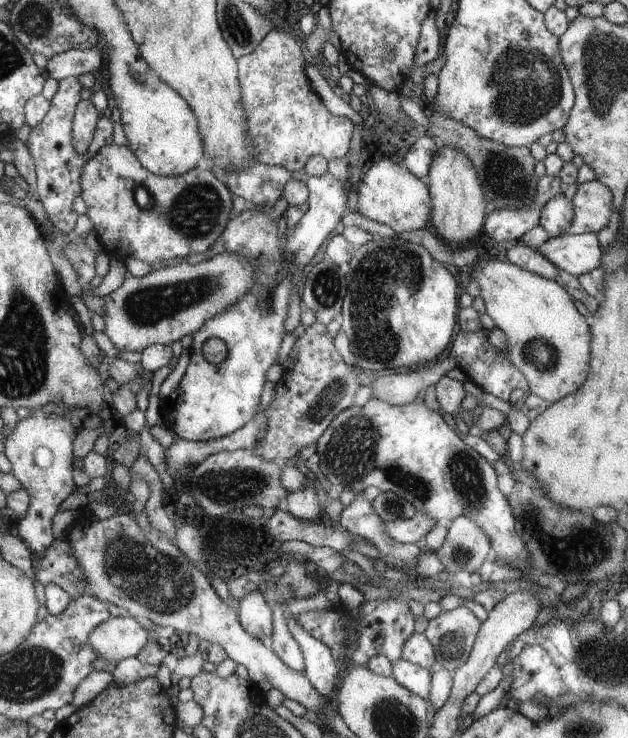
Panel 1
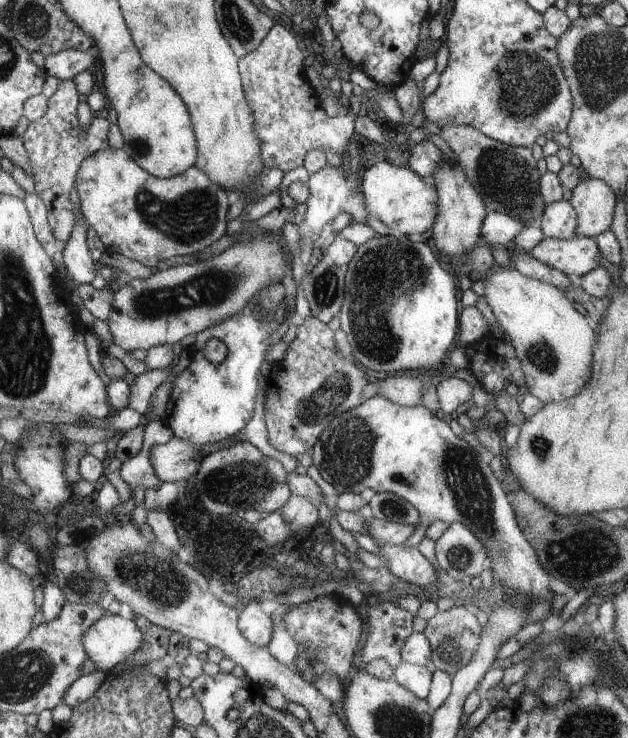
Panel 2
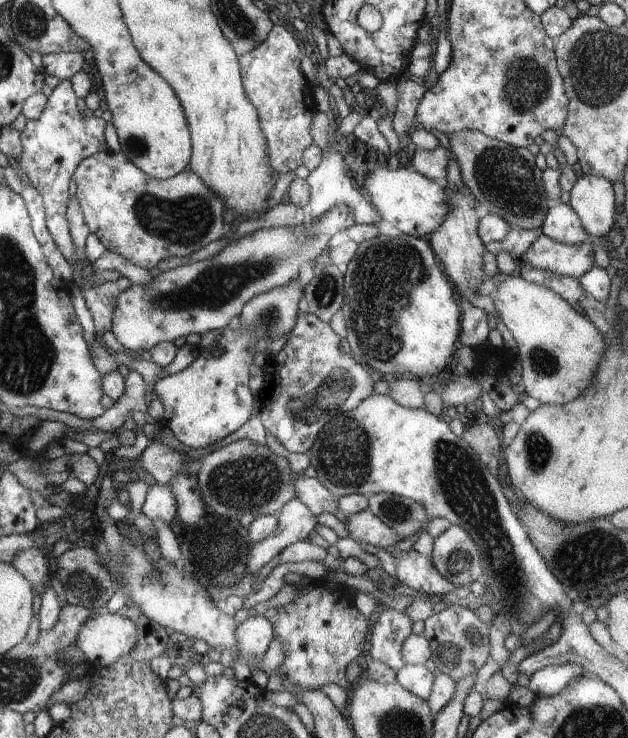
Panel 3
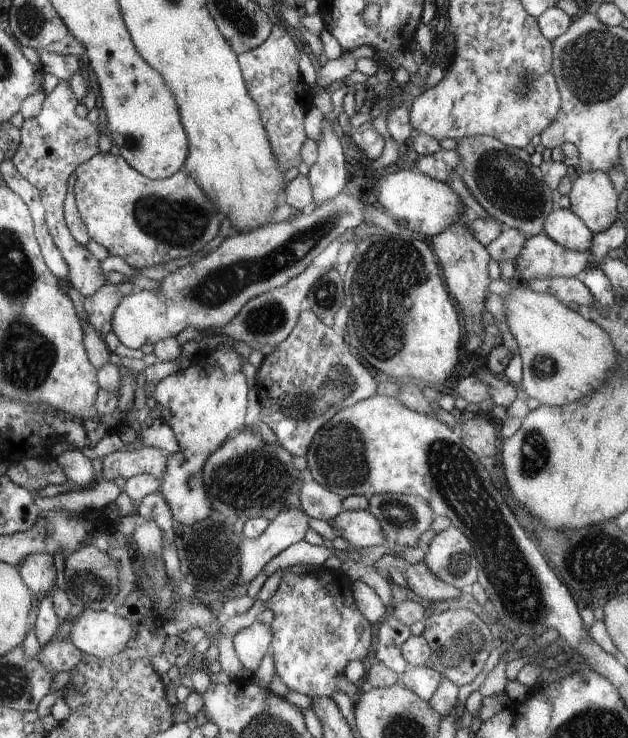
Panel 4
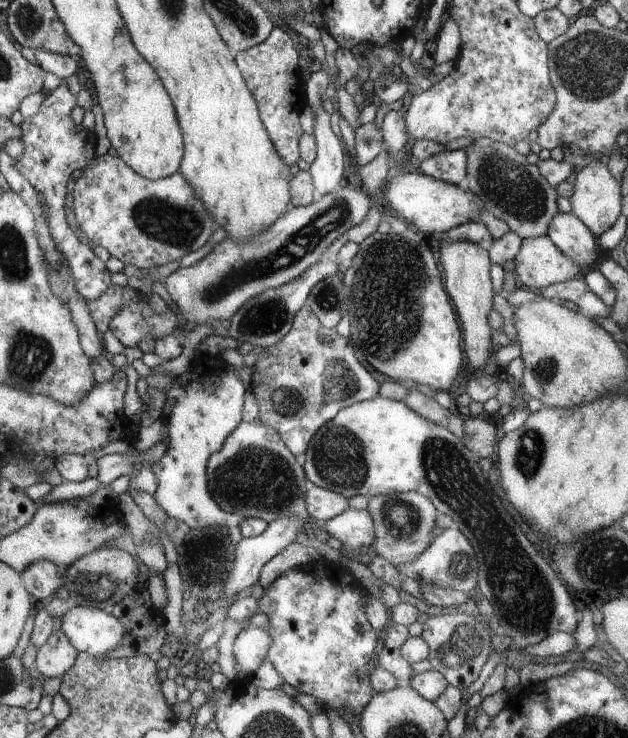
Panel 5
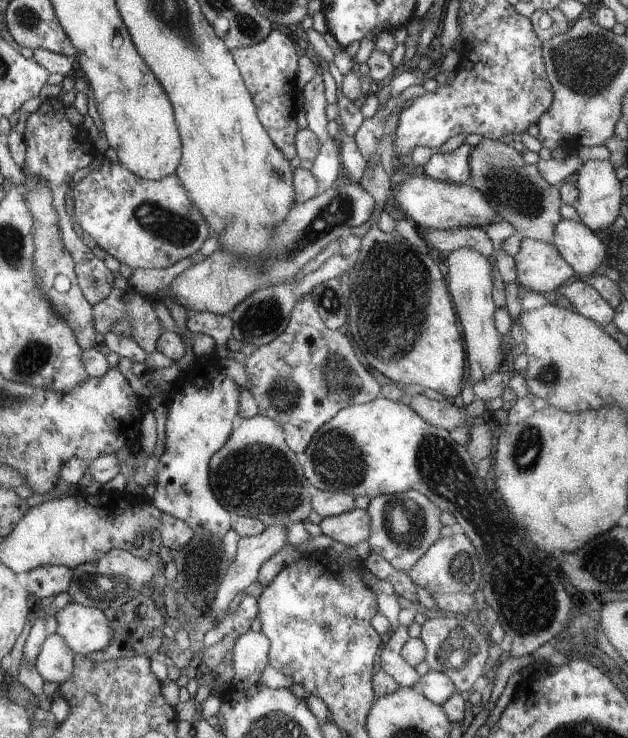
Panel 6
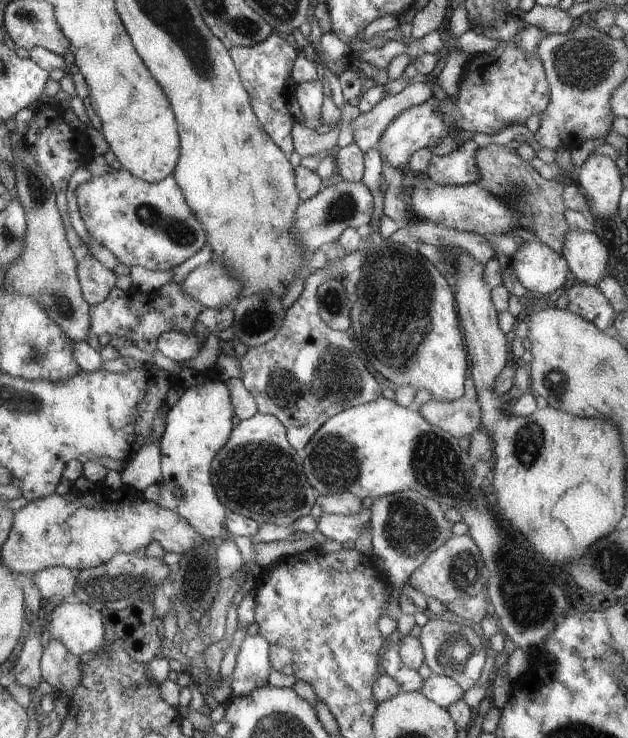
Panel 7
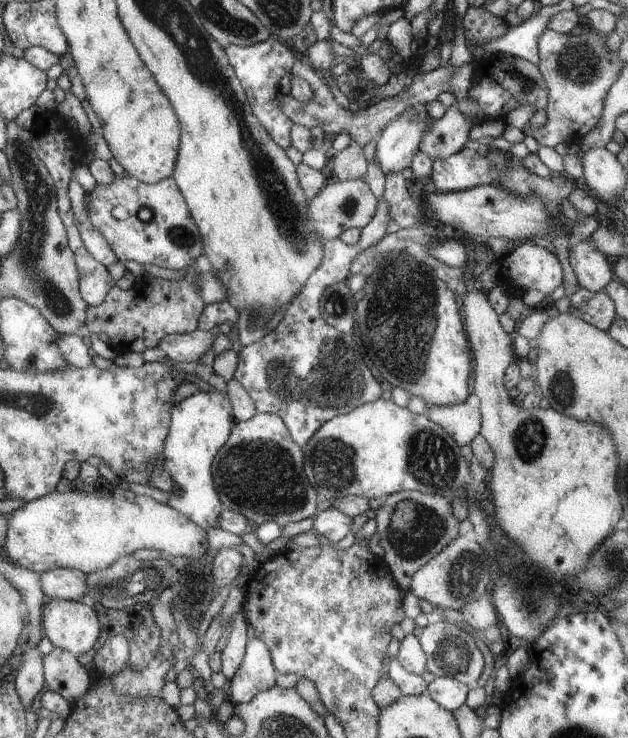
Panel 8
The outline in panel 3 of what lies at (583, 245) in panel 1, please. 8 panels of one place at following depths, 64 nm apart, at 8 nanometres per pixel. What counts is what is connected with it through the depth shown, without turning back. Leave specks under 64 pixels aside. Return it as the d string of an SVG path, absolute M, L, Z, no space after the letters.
M542 234L521 256L520 261L538 270L576 279L595 266L592 242L569 245Z

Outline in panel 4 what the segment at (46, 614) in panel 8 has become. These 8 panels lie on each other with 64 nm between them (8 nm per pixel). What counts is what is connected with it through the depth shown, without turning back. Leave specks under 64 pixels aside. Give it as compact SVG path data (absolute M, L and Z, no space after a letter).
M81 609L78 618L74 618L70 624L72 624L72 632L70 632L68 640L72 641L72 644L83 654L100 660L124 651L128 640L132 638L132 624L128 622L128 619L114 614L111 610Z

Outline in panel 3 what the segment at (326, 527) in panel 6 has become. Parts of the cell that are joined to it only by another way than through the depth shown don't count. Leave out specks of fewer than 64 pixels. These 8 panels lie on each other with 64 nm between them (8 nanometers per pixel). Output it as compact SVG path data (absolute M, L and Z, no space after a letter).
M369 510L349 514L342 523L350 531L349 537L360 545L371 544L384 549L400 541L400 536Z

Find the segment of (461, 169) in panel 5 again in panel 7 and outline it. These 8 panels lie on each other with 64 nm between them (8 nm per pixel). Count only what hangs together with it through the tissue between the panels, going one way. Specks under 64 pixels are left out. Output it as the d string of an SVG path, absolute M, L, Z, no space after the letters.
M471 139L460 143L448 155L434 155L430 160L426 178L440 185L467 186L478 184L479 168L475 155L479 146Z

